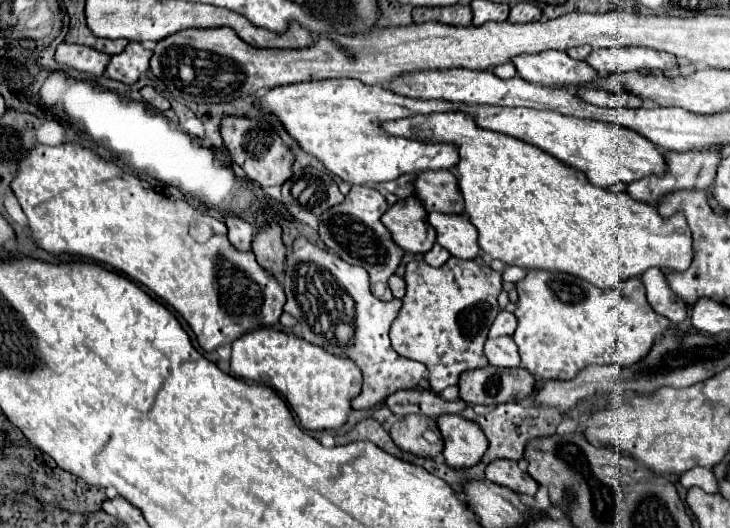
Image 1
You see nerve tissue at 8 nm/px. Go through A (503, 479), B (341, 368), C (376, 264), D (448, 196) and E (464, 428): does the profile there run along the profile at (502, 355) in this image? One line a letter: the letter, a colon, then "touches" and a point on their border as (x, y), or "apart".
A: apart
B: apart
C: apart
D: apart
E: apart

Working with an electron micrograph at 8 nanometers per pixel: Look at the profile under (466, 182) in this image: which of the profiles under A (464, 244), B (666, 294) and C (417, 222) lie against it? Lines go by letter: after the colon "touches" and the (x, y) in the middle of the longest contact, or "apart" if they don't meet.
A: touches (476, 230)
B: touches (653, 267)
C: apart

